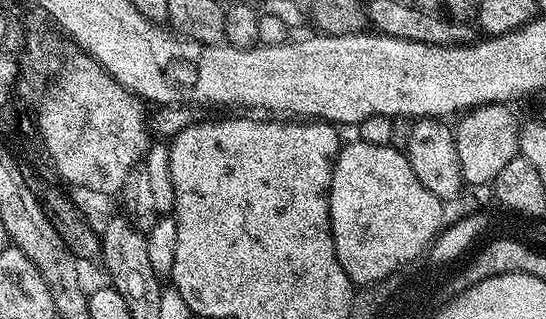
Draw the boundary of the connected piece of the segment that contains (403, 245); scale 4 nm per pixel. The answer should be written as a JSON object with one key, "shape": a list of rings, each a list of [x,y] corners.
{"shape":[[[353,139],[349,145],[347,142],[341,148],[340,154],[336,156],[336,165],[332,169],[332,186],[328,189],[328,214],[332,220],[332,237],[339,242],[340,258],[341,261],[344,261],[345,271],[351,273],[350,279],[353,286],[356,286],[359,281],[367,281],[369,285],[378,284],[384,273],[388,273],[389,270],[401,265],[401,262],[413,258],[413,254],[421,252],[424,249],[424,242],[435,241],[437,234],[440,233],[445,224],[444,205],[445,202],[441,198],[426,191],[426,187],[422,187],[422,183],[418,183],[418,175],[414,175],[407,156],[401,150],[394,149],[391,145],[375,145],[359,139]]]}

